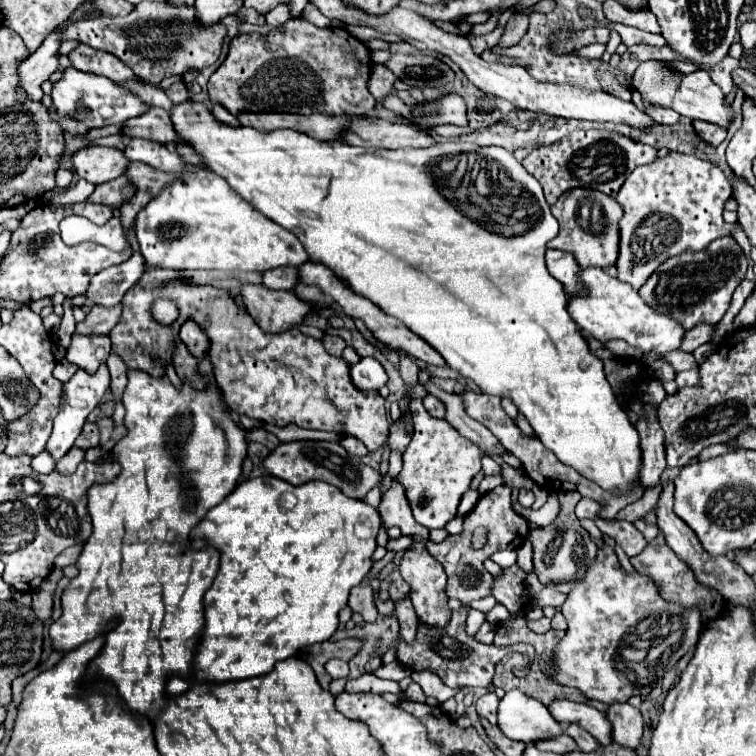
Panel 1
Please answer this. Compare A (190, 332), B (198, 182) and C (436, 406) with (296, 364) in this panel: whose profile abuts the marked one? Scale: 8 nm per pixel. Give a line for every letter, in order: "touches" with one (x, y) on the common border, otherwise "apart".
A: touches (200, 327)
B: touches (162, 267)
C: apart

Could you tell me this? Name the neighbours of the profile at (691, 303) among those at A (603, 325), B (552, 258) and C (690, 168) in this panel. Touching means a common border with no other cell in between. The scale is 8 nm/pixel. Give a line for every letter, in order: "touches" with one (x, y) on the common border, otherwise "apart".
A: touches (660, 312)
B: apart
C: touches (680, 254)

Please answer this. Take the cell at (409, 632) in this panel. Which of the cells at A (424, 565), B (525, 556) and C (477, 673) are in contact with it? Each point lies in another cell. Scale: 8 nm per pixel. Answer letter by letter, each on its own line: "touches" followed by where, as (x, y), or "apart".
A: touches (414, 610)
B: apart
C: touches (415, 637)

